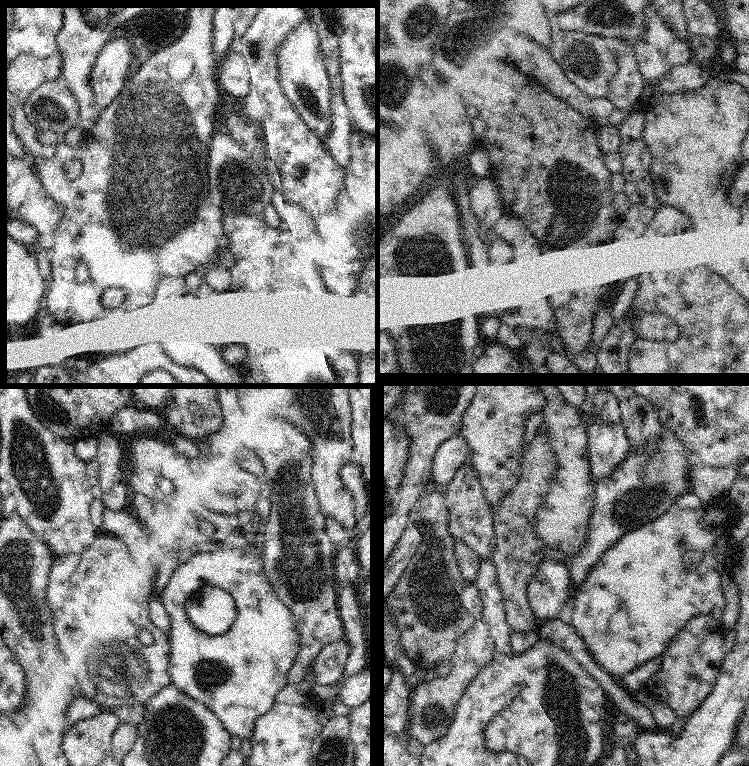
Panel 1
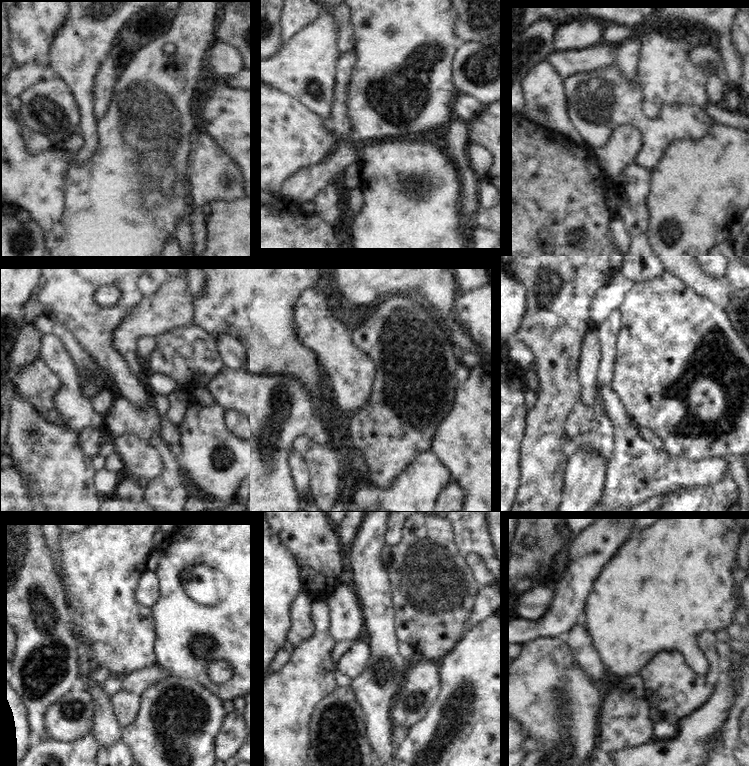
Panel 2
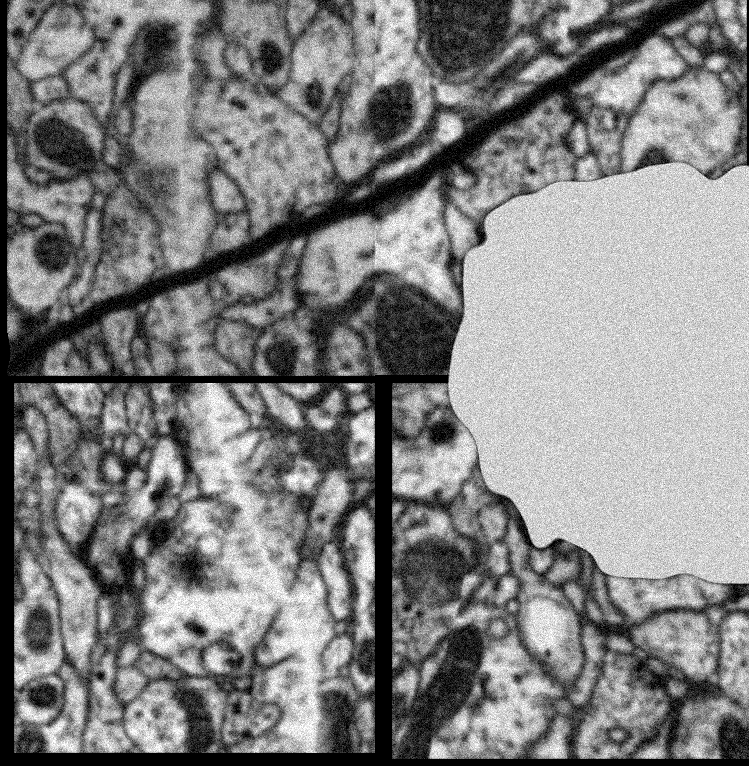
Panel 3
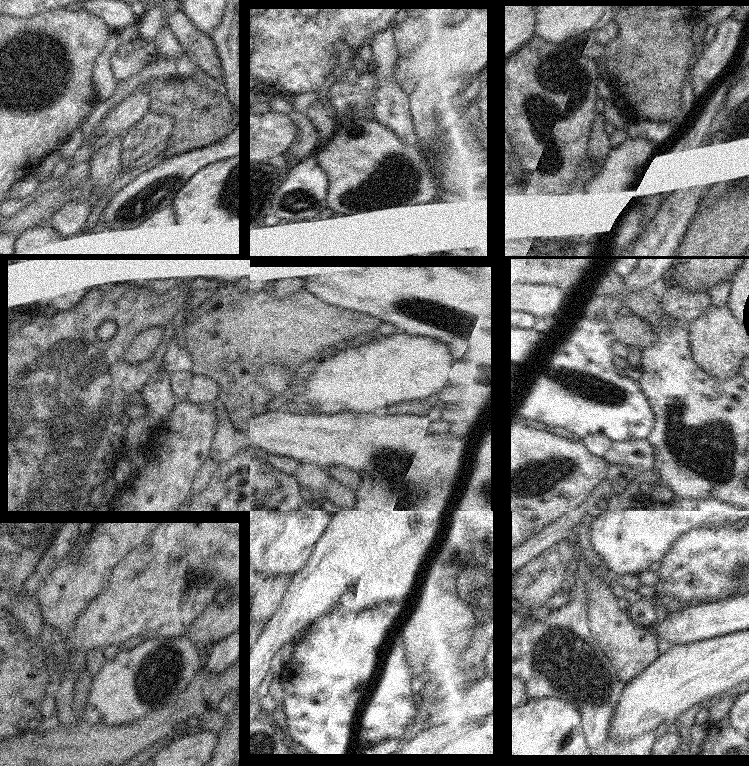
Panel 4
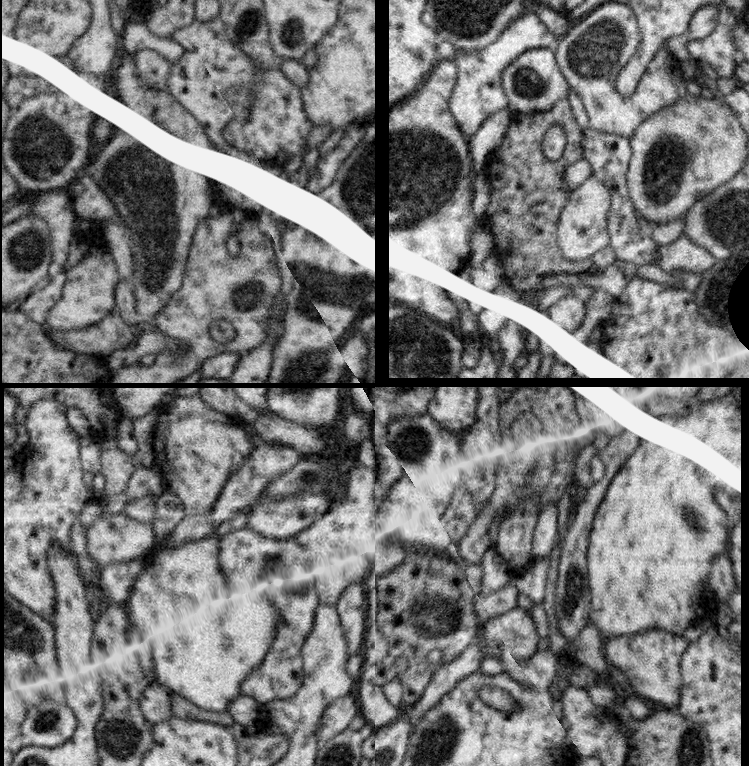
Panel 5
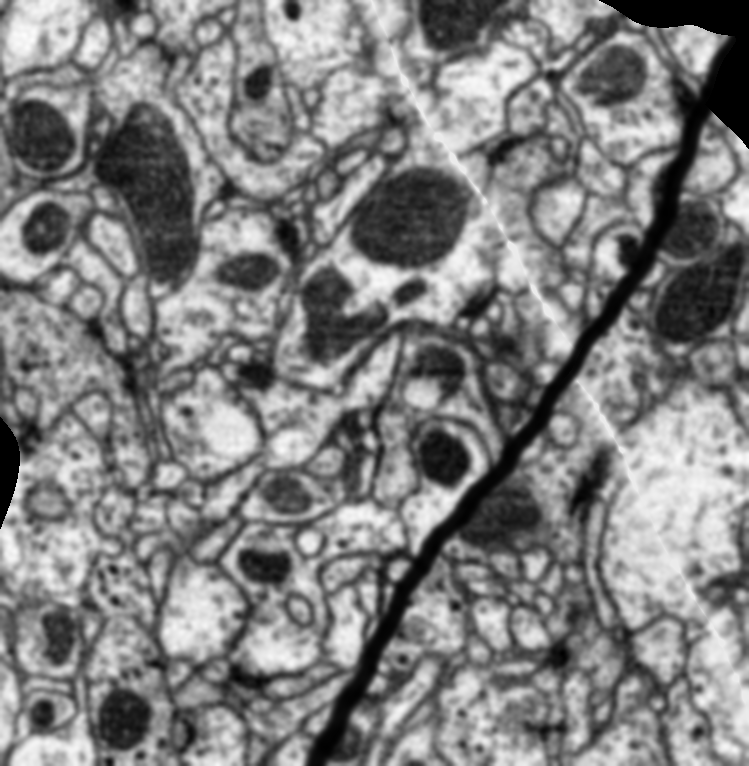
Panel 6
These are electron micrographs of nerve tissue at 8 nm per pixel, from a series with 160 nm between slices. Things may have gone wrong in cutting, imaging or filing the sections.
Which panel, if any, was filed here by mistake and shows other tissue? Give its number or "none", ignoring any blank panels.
4

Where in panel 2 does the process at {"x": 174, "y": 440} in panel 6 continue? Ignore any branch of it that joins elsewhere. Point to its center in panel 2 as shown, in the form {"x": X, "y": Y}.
{"x": 204, "y": 429}

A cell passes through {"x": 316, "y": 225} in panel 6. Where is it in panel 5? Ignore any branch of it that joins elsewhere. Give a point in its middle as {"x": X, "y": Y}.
{"x": 330, "y": 163}

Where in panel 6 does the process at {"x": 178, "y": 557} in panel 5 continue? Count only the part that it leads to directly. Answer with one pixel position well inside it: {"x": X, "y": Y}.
{"x": 204, "y": 609}

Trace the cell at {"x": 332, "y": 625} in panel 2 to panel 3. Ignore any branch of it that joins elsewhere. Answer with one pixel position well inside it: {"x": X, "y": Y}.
{"x": 340, "y": 590}

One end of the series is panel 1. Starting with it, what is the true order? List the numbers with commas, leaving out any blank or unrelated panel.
1, 2, 3, 5, 6

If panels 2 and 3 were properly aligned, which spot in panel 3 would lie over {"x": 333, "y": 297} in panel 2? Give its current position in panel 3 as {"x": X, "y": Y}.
{"x": 327, "y": 269}

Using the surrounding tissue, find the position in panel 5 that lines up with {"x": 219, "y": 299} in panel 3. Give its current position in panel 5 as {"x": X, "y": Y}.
{"x": 227, "y": 344}

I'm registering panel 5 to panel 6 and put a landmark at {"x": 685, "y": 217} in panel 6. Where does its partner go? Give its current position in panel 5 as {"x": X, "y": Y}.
{"x": 721, "y": 211}

